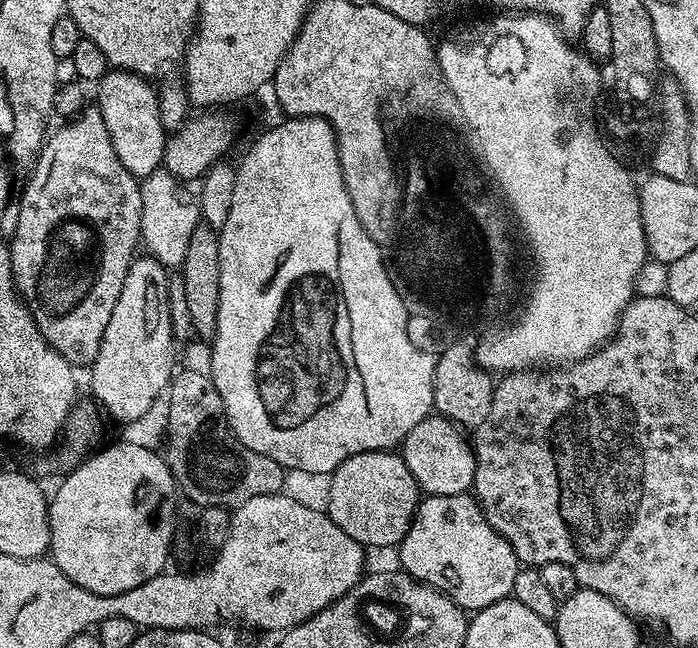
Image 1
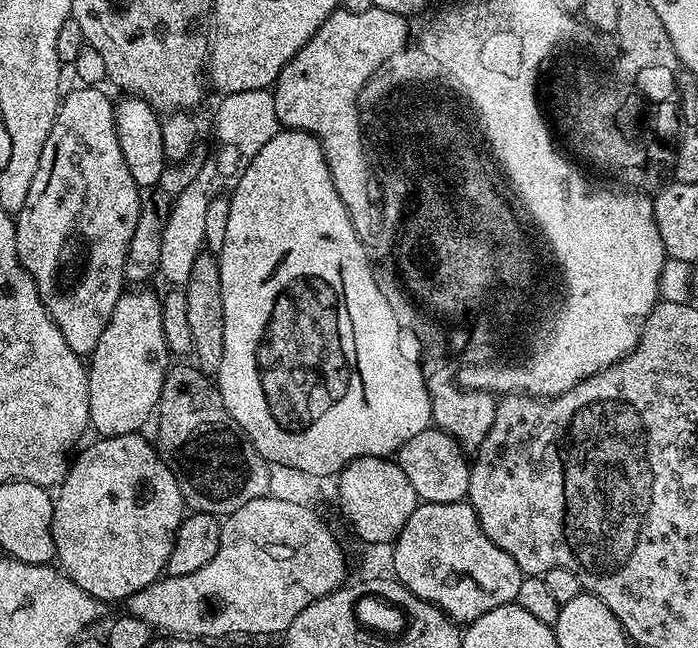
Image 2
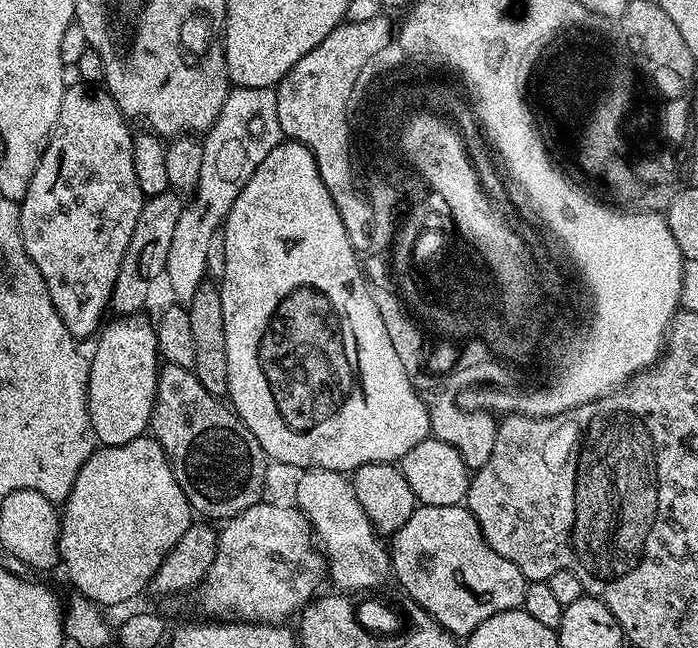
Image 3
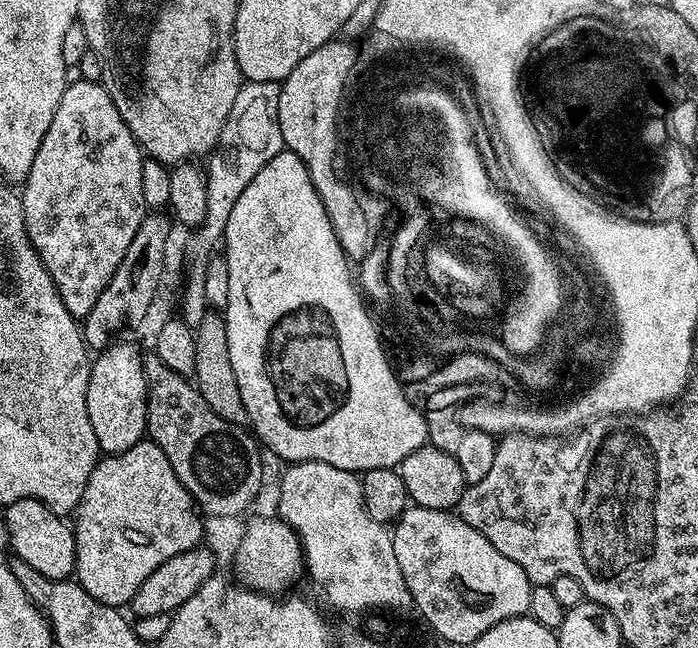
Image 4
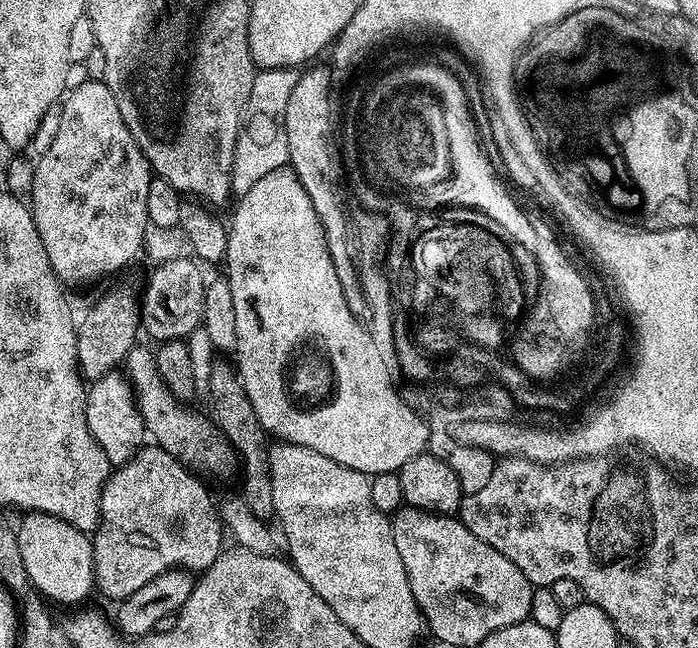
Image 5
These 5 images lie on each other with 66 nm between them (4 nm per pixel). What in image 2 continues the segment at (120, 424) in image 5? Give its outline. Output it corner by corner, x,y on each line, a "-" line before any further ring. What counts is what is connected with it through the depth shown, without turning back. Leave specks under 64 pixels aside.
128,290
123,296
118,298
118,302
114,306
114,314
110,318
110,322
106,322
106,330
102,330
102,338
98,338
98,346
92,351
90,363
87,365
88,370
88,418
93,429
97,428
100,436
121,436
122,434
130,434
131,432
139,433
140,427
144,423
153,419
154,413
157,411
160,395
162,394
162,386
164,385
164,376
170,367
170,353
166,346
166,334
162,334
162,300
159,295
155,296
152,292
144,292
148,290

